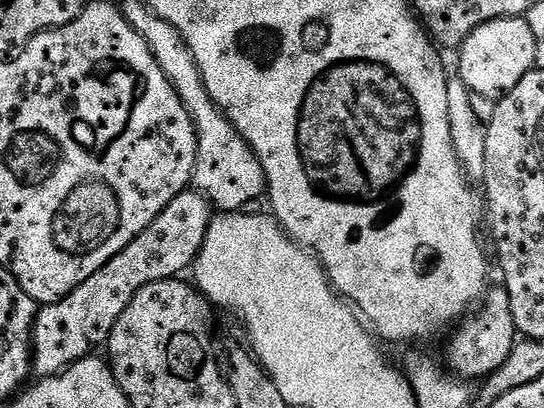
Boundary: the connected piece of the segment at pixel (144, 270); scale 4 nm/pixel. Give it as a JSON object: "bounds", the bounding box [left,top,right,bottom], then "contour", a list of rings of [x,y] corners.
{"bounds":[31,193,215,378],"contour":[[[180,193],[138,237],[131,239],[119,255],[115,255],[87,283],[54,305],[42,305],[33,322],[33,359],[31,369],[38,378],[53,377],[69,369],[77,361],[90,356],[108,342],[119,315],[127,311],[131,299],[147,283],[172,281],[192,266],[207,237],[207,227],[215,216],[214,206],[201,193]]]}

